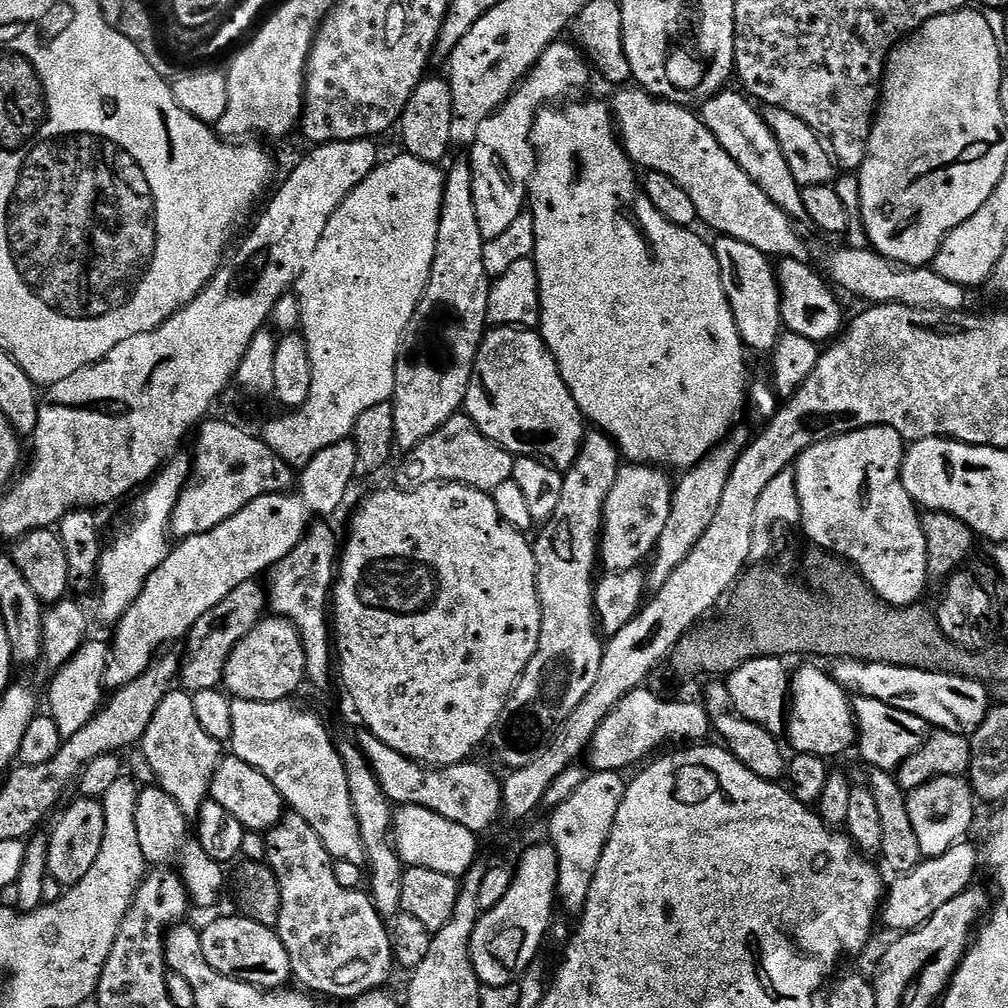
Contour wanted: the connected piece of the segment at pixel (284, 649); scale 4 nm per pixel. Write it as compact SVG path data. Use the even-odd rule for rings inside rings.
M278 615L268 617L259 620L254 630L236 643L226 662L222 688L229 697L246 702L278 702L295 697L300 683L305 683L306 656L300 632Z

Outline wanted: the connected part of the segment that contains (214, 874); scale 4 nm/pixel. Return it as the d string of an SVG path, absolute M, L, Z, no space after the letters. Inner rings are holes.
M148 786L136 798L136 826L138 846L142 846L145 861L152 866L171 866L180 873L180 880L188 891L188 899L200 908L212 908L220 900L224 888L225 869L202 850L200 841L190 835L189 821L182 810L158 786Z

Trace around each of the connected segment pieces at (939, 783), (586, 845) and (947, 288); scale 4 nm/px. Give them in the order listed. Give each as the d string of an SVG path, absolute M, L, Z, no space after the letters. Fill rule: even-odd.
M959 776L934 777L907 793L906 803L910 826L914 826L914 838L918 838L920 854L924 858L946 854L950 846L961 843L972 828L978 806L969 781Z
M593 771L585 775L582 786L578 786L578 790L574 790L574 794L566 798L566 802L551 809L547 839L557 854L558 904L568 912L579 914L586 906L590 882L598 870L602 850L610 838L618 806L622 806L625 787L626 780L621 773Z
M841 246L829 258L826 276L841 293L844 291L852 296L861 296L862 299L868 300L864 302L869 305L905 304L911 308L926 308L937 312L962 312L965 311L964 303L968 300L967 294L964 293L967 292L965 285L942 278L928 266L909 268L893 264L871 247L856 250Z

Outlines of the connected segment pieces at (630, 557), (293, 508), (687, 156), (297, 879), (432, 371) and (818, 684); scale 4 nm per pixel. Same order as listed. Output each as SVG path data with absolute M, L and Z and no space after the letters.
M624 466L617 471L614 486L610 486L610 494L604 503L604 522L598 545L598 560L602 568L604 564L605 573L639 569L640 563L653 555L666 518L670 516L674 491L673 481L656 472L659 471L648 466Z
M351 439L340 440L334 446L326 446L326 450L318 450L318 454L314 454L314 458L310 458L310 462L303 465L301 472L304 473L301 476L299 473L298 487L291 494L260 496L242 510L238 510L238 514L234 514L226 522L214 526L214 530L181 539L177 543L180 545L177 548L175 545L169 551L168 557L154 569L143 584L138 598L117 621L114 638L110 640L107 668L104 671L105 687L115 690L140 677L151 664L153 657L165 646L171 645L168 644L171 640L180 642L187 637L194 622L198 622L198 618L202 618L206 610L218 606L218 602L222 602L226 594L230 594L248 580L263 577L279 560L286 558L286 554L290 554L294 546L298 546L298 542L308 530L312 515L316 515L316 518L328 518L331 512L339 510L340 503L348 492L348 483L354 480L356 465L355 443Z
M628 86L610 100L618 139L633 165L666 174L694 202L694 210L720 236L738 238L769 258L807 261L808 248L796 233L793 217L774 206L770 198L738 166L738 162L706 130L691 107L658 100L648 92Z
M285 813L264 837L266 863L275 874L279 886L279 915L274 928L287 952L291 977L311 993L318 992L345 1002L385 987L395 960L385 919L377 911L371 897L365 891L338 886L333 870L335 861L322 846L313 827L300 815Z
M467 163L447 169L444 178L444 197L438 222L438 242L434 250L434 262L424 287L422 298L414 310L400 341L400 353L396 359L394 388L390 401L392 410L392 435L397 449L411 450L438 430L450 417L465 407L470 385L474 380L476 351L486 331L488 314L488 290L490 278L484 272L484 245L474 214L472 198L472 169Z
M800 668L790 680L790 707L786 713L786 740L792 743L792 752L811 756L840 756L858 740L856 718L852 714L852 700L849 693L827 671L818 668Z

